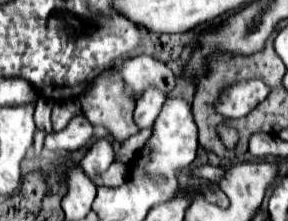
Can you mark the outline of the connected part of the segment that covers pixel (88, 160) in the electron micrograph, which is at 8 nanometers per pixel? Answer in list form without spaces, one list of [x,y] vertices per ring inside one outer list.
[[[96,140],[92,148],[82,158],[80,166],[88,176],[94,176],[98,172],[104,172],[114,162],[114,148],[108,140]]]

